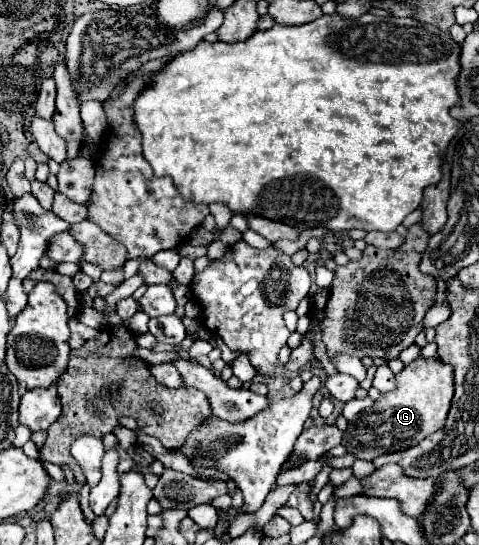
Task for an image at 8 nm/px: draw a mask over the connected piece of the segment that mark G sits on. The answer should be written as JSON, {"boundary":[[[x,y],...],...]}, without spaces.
{"boundary":[[[417,357],[399,375],[395,375],[395,391],[383,393],[379,401],[375,401],[373,411],[361,411],[349,423],[349,429],[343,433],[343,445],[347,447],[347,453],[353,453],[357,459],[371,461],[379,455],[413,447],[427,435],[443,429],[447,413],[451,409],[451,397],[455,393],[453,377],[455,375],[451,365],[439,361],[437,357]]]}

